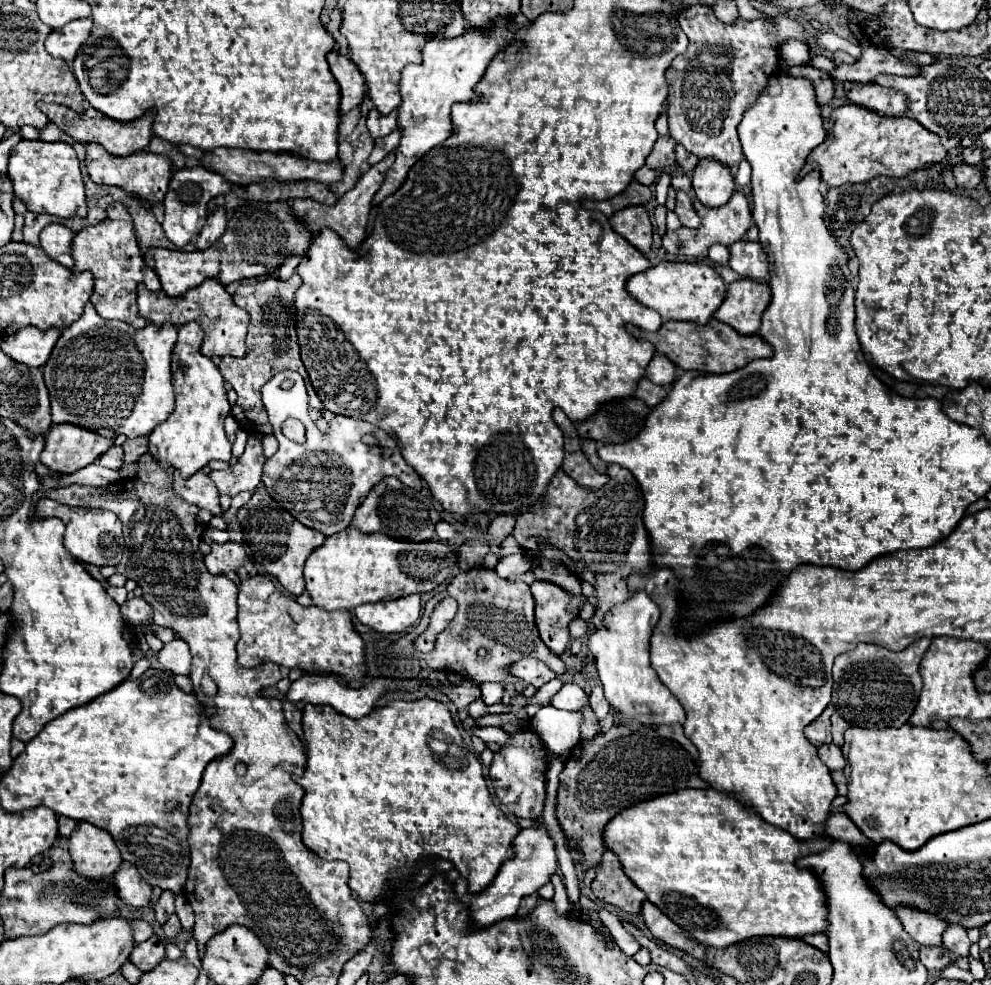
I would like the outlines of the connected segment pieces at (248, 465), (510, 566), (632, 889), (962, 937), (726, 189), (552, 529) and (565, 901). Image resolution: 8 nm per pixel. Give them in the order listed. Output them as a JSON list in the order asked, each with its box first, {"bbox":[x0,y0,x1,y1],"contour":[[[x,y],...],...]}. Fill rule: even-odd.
[{"bbox":[209,435,265,497],"contour":[[[249,435],[245,453],[239,457],[239,461],[225,471],[211,471],[209,477],[217,485],[221,495],[235,497],[241,491],[255,491],[259,487],[263,463],[265,463],[265,455],[261,447],[261,439]]]},{"bbox":[495,555,531,579],"contour":[[[507,555],[507,557],[499,559],[495,573],[503,579],[513,579],[513,577],[519,577],[525,571],[529,571],[529,567],[531,567],[531,561],[527,555]]]},{"bbox":[591,849,645,913],"contour":[[[607,849],[603,853],[603,861],[593,869],[597,877],[593,879],[591,889],[597,899],[617,905],[621,911],[639,913],[641,903],[645,901],[645,893],[625,877],[625,871],[621,869],[617,853]]]},{"bbox":[943,925,971,957],"contour":[[[949,925],[943,933],[943,947],[949,949],[955,957],[969,957],[971,941],[967,939],[967,931],[959,925]]]},{"bbox":[691,159,735,209],"contour":[[[701,159],[691,173],[691,179],[695,197],[709,209],[725,205],[735,191],[735,181],[729,167],[717,163],[715,159]]]},{"bbox":[513,441,651,627],"contour":[[[583,441],[583,453],[587,459],[595,465],[597,471],[609,475],[609,483],[601,489],[583,489],[571,477],[560,468],[547,487],[547,493],[543,499],[523,515],[517,517],[513,537],[531,553],[545,557],[543,547],[555,547],[559,551],[571,551],[571,553],[559,553],[559,557],[547,557],[553,563],[565,565],[569,571],[573,571],[579,579],[589,581],[597,589],[597,609],[593,623],[597,627],[603,625],[605,613],[613,605],[619,605],[629,599],[629,591],[625,585],[625,577],[637,569],[645,571],[651,561],[651,545],[649,535],[643,523],[643,493],[635,477],[625,471],[619,465],[605,463],[597,455],[597,443],[595,441]],[[593,553],[627,553],[629,559],[615,559],[615,563],[593,563]],[[585,571],[591,571],[593,575],[583,575]],[[613,573],[613,575],[607,575]]]},{"bbox":[551,873,571,913],"contour":[[[555,873],[555,877],[551,879],[551,883],[553,883],[553,887],[555,887],[553,901],[555,901],[555,905],[557,905],[557,911],[559,911],[559,913],[567,913],[567,911],[571,909],[571,901],[569,901],[569,897],[567,897],[567,889],[565,889],[565,883],[563,883],[561,875]]]}]

